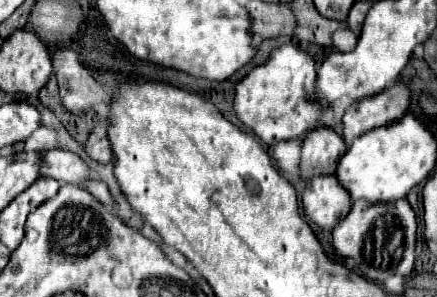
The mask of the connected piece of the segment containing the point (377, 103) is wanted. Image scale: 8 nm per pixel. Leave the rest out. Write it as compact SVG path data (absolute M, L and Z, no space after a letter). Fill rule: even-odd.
M399 82L383 90L381 94L351 104L343 116L343 132L341 132L343 140L347 142L347 146L351 146L351 142L357 136L377 126L397 122L407 112L407 106L409 106L409 90Z

